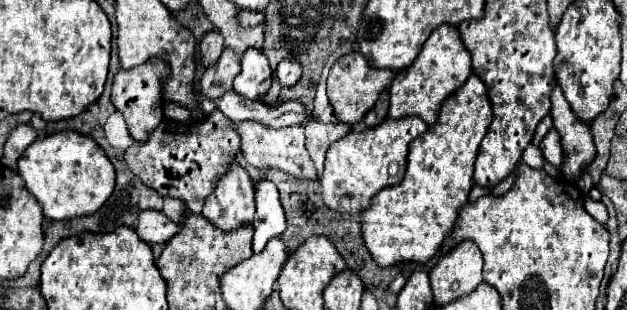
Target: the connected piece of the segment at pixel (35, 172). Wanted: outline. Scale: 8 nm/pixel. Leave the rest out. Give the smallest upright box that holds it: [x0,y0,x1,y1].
[18,131,114,219]

